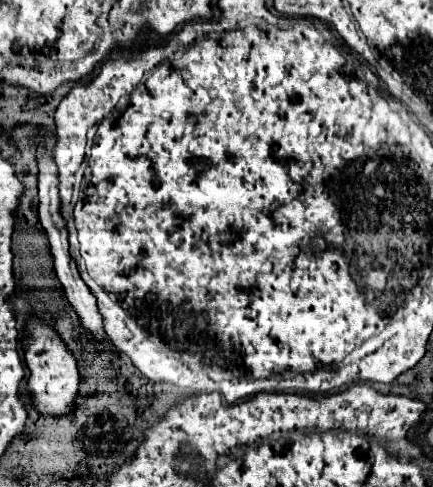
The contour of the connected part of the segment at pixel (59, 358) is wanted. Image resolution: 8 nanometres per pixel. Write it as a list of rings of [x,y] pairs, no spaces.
[[[31,318],[27,332],[29,338],[25,340],[25,362],[31,370],[29,390],[33,392],[35,408],[45,416],[61,416],[71,412],[71,402],[77,398],[79,388],[79,370],[75,356],[67,350],[65,342],[61,342],[59,336],[41,320]]]

